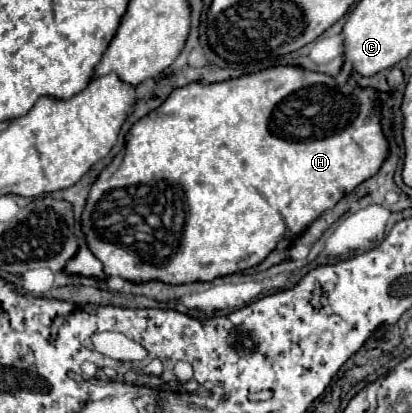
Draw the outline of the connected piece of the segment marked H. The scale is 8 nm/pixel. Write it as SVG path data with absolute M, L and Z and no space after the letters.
M269 67L221 83L209 83L209 85L191 83L187 87L175 89L159 109L147 113L129 129L123 149L99 173L97 181L93 183L87 205L81 213L81 231L85 235L85 243L89 251L103 263L105 275L111 277L117 275L133 283L161 281L161 283L181 285L193 281L213 281L215 277L233 275L259 265L275 249L279 241L301 235L321 213L333 209L335 203L345 193L353 191L359 183L373 177L383 165L383 161L387 159L389 145L381 131L379 115L375 111L369 113L369 105L373 109L373 93L375 93L373 89L361 89L353 81L337 89L333 77L299 67Z

